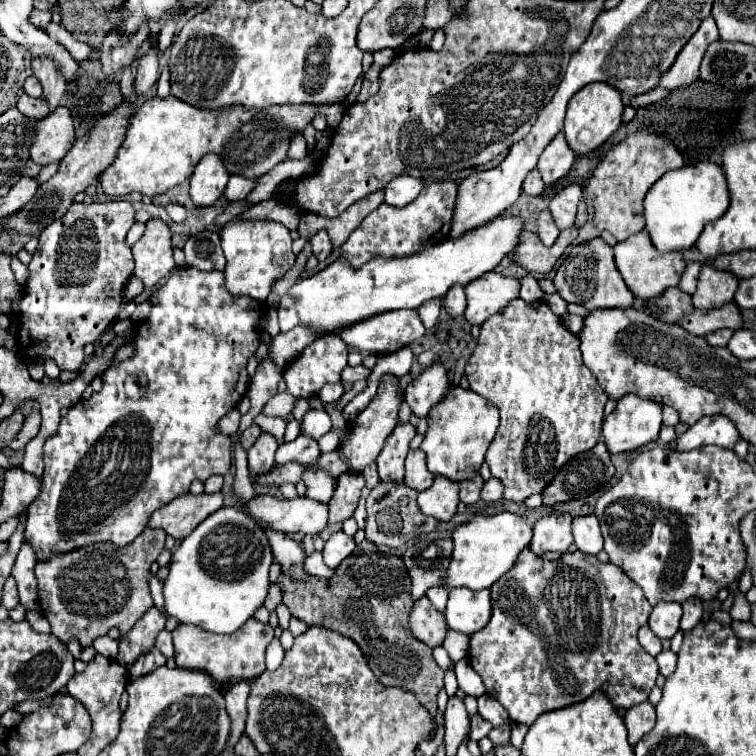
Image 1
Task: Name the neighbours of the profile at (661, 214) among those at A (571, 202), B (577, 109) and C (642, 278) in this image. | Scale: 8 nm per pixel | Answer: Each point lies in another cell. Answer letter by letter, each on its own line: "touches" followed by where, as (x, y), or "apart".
A: apart
B: apart
C: touches (655, 246)

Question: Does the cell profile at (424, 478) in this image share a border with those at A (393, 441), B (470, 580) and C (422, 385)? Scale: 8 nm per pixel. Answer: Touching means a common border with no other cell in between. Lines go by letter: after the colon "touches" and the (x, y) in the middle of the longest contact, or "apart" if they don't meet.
A: touches (404, 465)
B: apart
C: apart

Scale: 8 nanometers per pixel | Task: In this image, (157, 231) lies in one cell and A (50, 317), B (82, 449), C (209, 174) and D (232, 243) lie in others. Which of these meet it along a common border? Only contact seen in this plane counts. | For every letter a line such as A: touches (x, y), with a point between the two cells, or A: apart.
A: touches (133, 261)
B: touches (167, 276)
C: apart
D: apart

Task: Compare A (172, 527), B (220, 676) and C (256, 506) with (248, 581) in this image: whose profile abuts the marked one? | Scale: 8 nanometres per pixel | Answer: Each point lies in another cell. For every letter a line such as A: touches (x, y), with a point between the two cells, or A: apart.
A: touches (201, 521)
B: touches (212, 631)
C: touches (249, 515)

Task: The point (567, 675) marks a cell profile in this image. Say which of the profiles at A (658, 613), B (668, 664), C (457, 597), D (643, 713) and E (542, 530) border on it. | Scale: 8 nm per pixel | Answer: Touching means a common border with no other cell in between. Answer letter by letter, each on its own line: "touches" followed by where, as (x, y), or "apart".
A: touches (649, 615)
B: touches (657, 664)
C: touches (490, 615)
D: touches (637, 703)
E: touches (533, 553)

